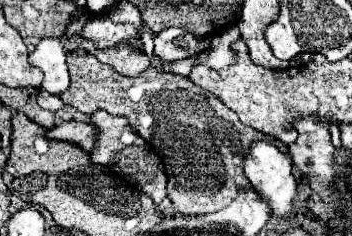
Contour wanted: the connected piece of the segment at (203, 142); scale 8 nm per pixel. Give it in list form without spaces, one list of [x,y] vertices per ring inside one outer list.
[[[69,52],[67,66],[71,84],[61,94],[61,100],[83,114],[105,110],[111,116],[129,118],[137,134],[161,156],[169,178],[169,198],[181,214],[217,212],[233,202],[239,188],[251,188],[243,174],[243,158],[253,140],[267,138],[287,154],[283,142],[241,124],[233,110],[185,76],[147,68],[139,76],[129,78],[87,52]]]

